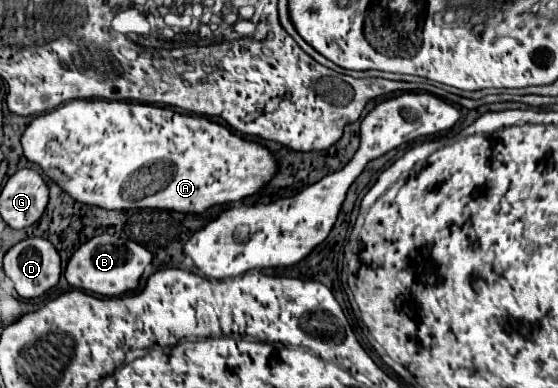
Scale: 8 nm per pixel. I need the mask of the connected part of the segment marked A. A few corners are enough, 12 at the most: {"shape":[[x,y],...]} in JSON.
{"shape":[[130,100],[36,116],[24,158],[72,200],[202,214],[272,152]]}

